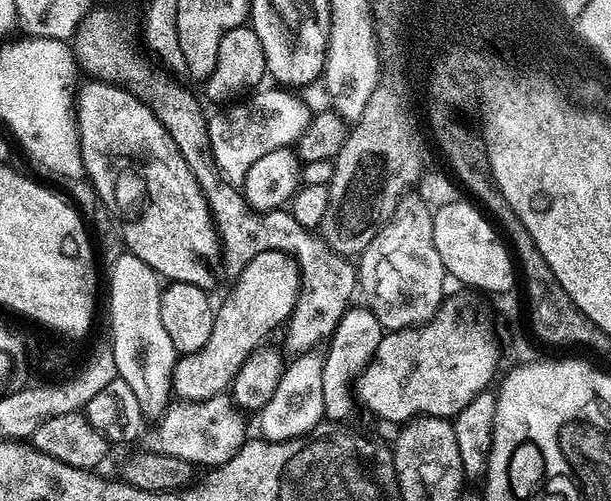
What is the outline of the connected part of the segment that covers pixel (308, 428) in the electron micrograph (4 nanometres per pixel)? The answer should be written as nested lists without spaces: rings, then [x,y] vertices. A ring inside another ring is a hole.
[[[317,356],[296,357],[285,369],[275,396],[259,412],[261,418],[260,437],[267,442],[287,442],[292,438],[312,435],[322,425],[325,418],[323,398],[323,362]]]

